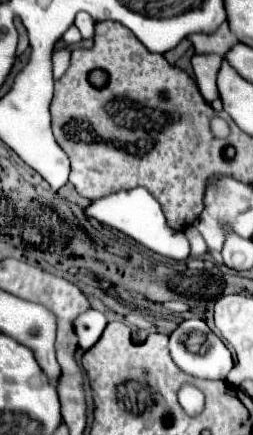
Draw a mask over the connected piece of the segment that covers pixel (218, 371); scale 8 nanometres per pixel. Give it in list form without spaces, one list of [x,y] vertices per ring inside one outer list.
[[[198,317],[186,319],[186,321],[182,321],[176,327],[176,331],[170,335],[170,347],[168,349],[170,349],[170,355],[172,355],[174,363],[180,369],[184,369],[188,375],[194,375],[194,377],[202,377],[202,379],[226,379],[226,375],[234,367],[232,355],[226,349],[226,345]]]

